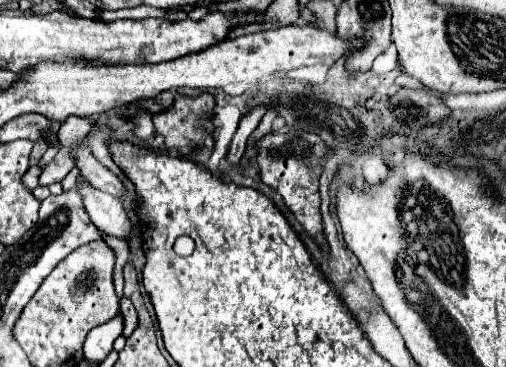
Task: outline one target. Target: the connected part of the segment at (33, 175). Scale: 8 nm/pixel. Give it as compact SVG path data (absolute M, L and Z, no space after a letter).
M39 165L29 168L29 170L23 174L23 186L27 186L27 190L37 188L37 184L39 184L39 174L41 174L43 170L44 168L41 168Z

